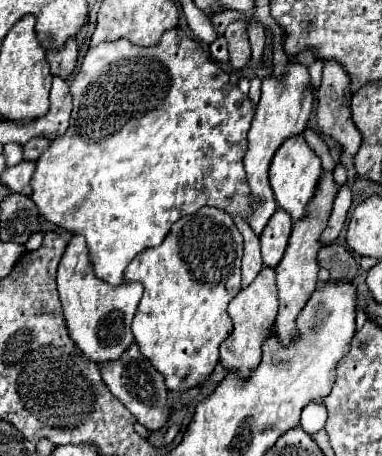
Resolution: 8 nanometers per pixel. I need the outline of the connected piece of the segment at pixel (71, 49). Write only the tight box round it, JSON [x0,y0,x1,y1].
[47,39,77,79]

